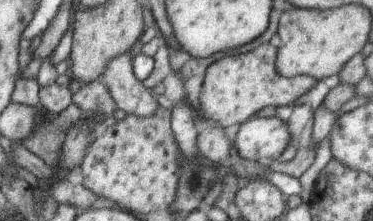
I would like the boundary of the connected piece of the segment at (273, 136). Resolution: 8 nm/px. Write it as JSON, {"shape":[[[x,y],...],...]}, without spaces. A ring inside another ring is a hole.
{"shape":[[[254,117],[241,124],[233,145],[244,159],[279,160],[290,145],[291,137],[289,124],[279,117]]]}

